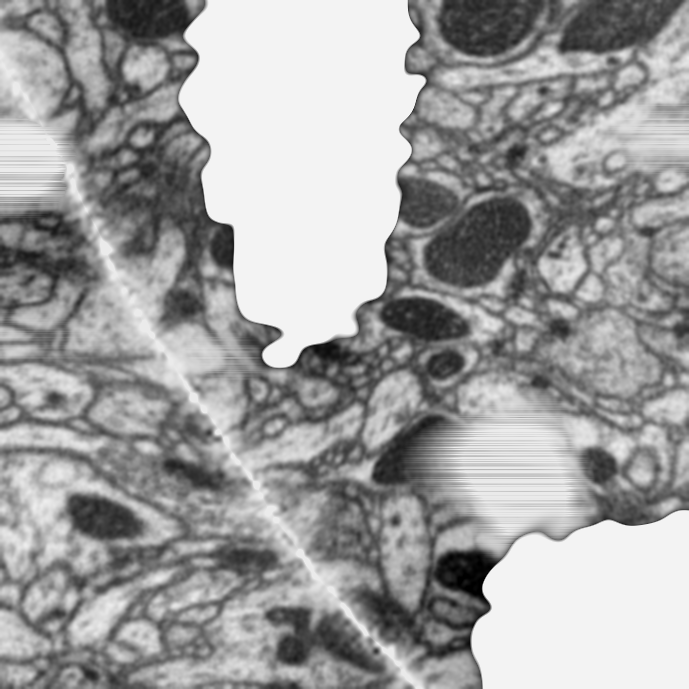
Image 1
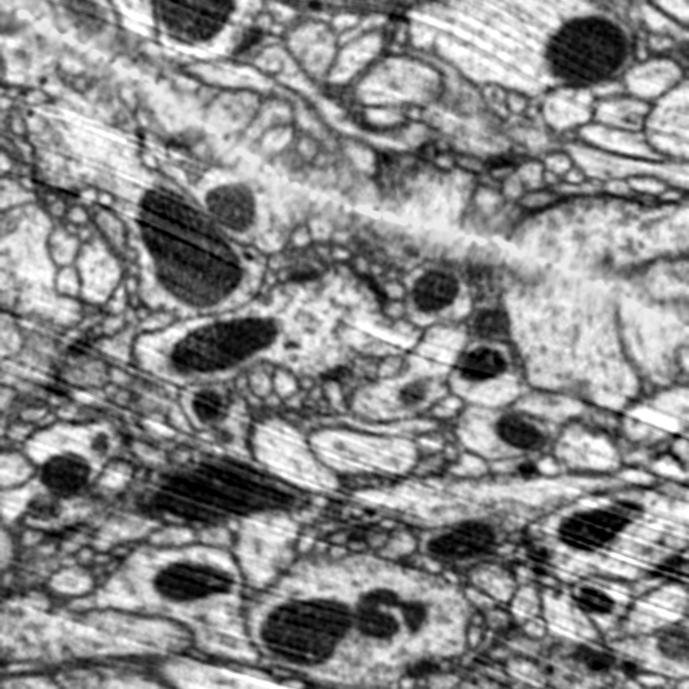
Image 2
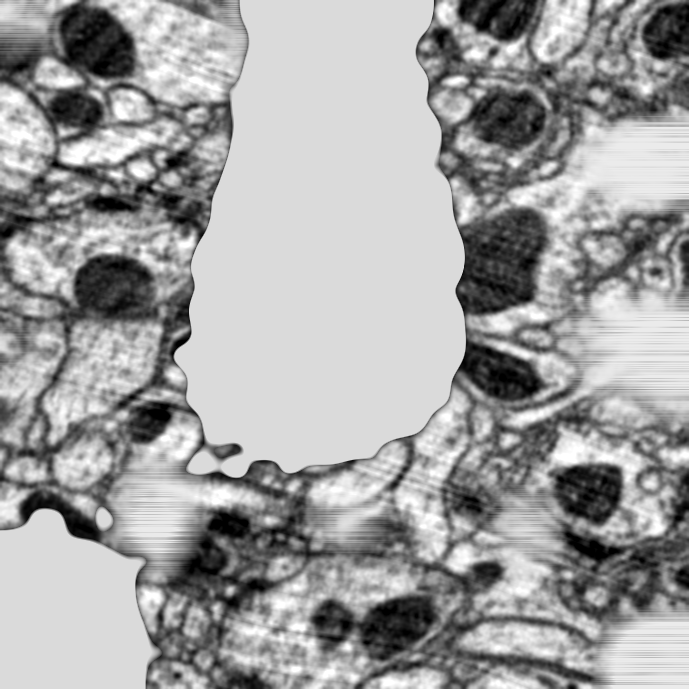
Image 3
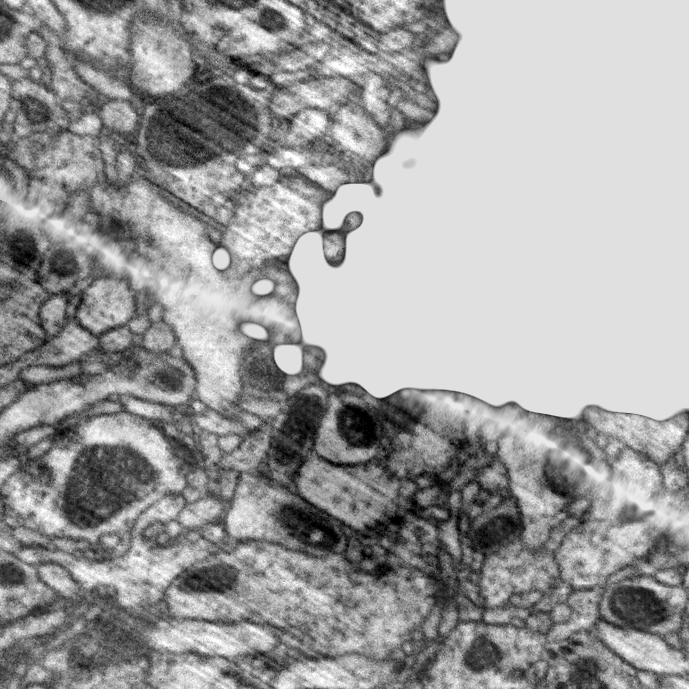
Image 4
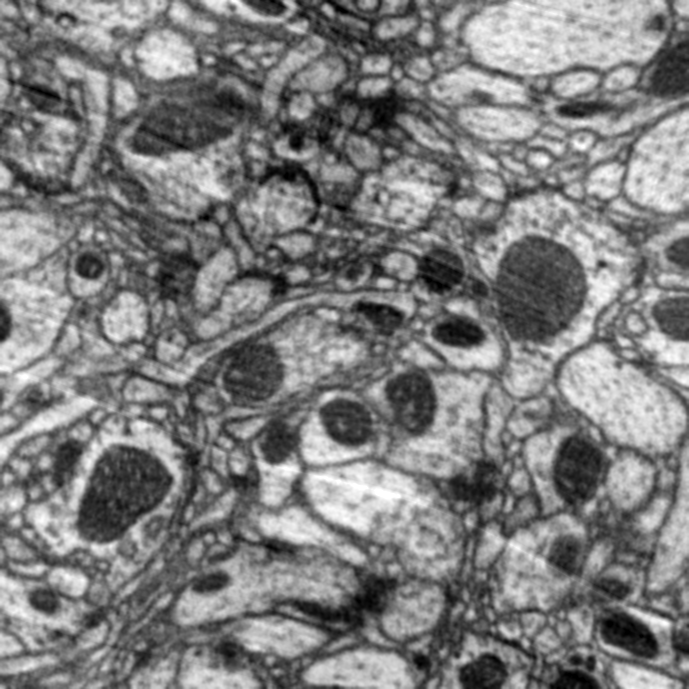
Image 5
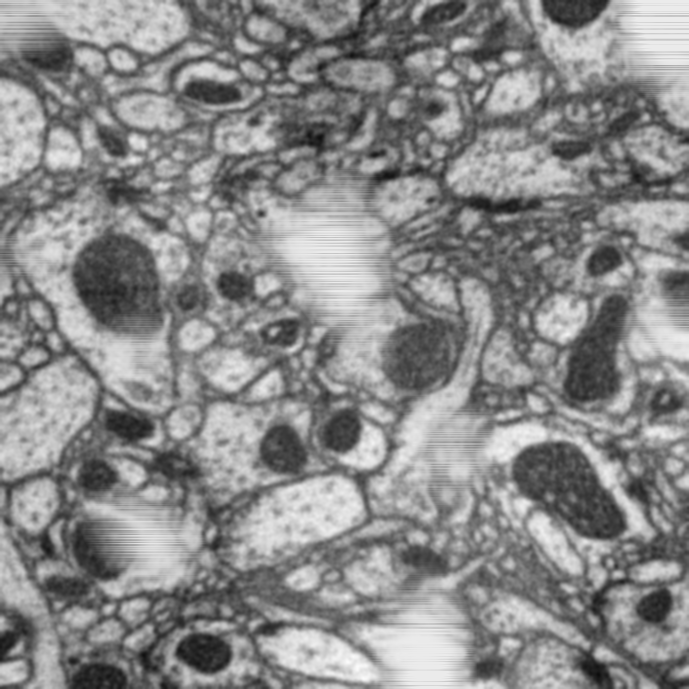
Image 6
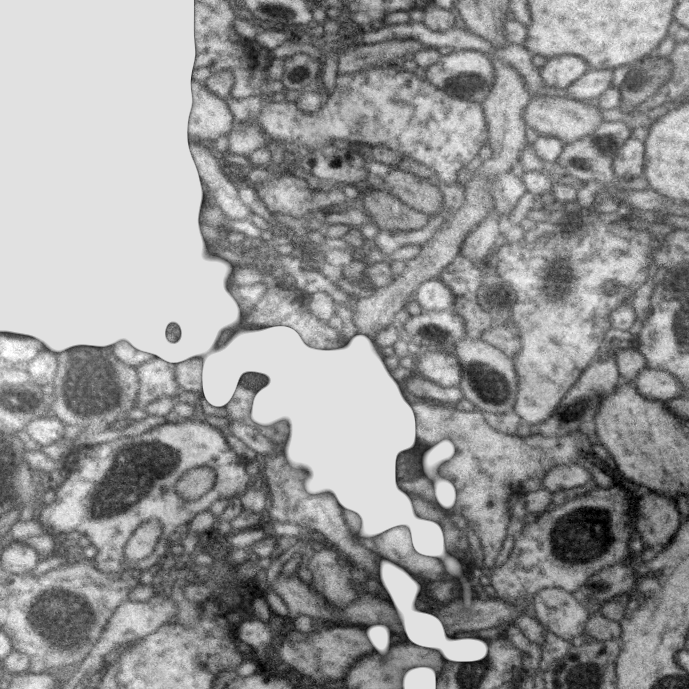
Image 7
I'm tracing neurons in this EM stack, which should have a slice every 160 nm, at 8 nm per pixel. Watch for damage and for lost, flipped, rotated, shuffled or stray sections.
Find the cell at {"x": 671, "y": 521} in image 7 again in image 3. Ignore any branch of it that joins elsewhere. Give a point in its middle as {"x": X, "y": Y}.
{"x": 87, "y": 458}

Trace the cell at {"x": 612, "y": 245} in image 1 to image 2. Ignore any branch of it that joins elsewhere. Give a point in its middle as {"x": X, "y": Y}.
{"x": 63, "y": 247}

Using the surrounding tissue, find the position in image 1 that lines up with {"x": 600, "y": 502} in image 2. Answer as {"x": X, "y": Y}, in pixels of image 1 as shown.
{"x": 71, "y": 465}

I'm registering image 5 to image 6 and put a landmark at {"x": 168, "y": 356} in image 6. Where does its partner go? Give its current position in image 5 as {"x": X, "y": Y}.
{"x": 504, "y": 344}

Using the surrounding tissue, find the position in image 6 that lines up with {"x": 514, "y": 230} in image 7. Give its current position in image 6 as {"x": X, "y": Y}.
{"x": 167, "y": 229}

